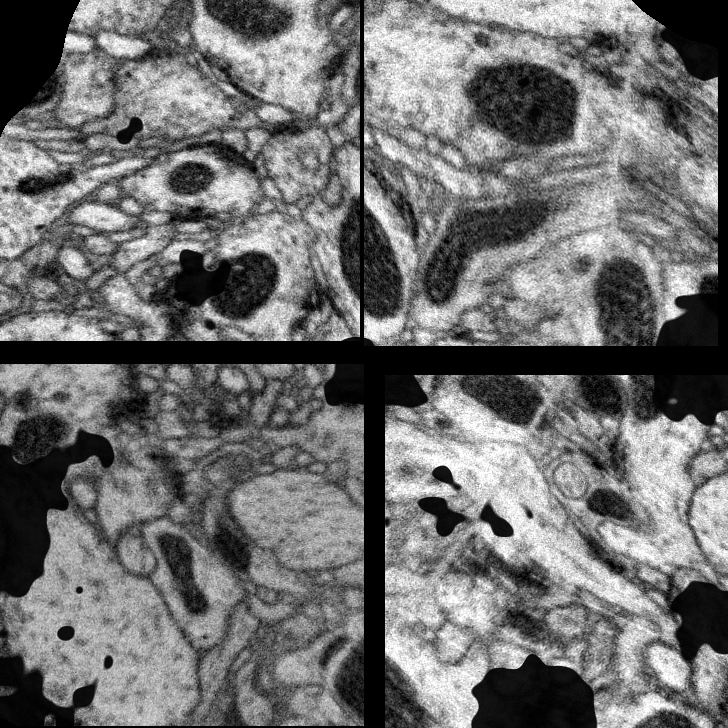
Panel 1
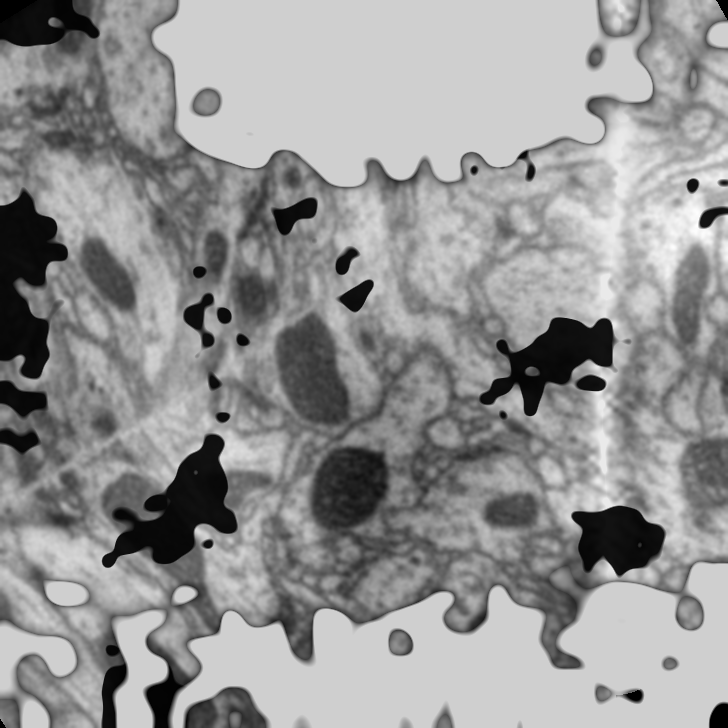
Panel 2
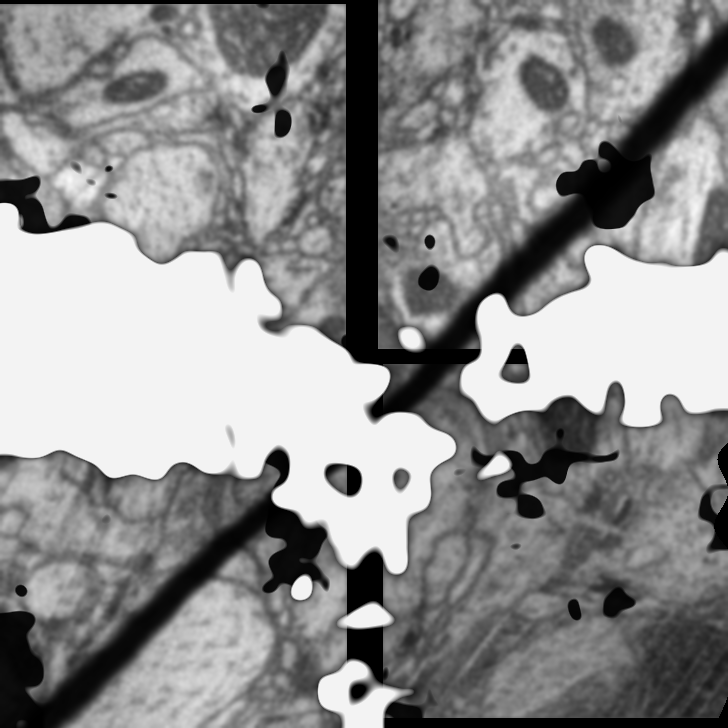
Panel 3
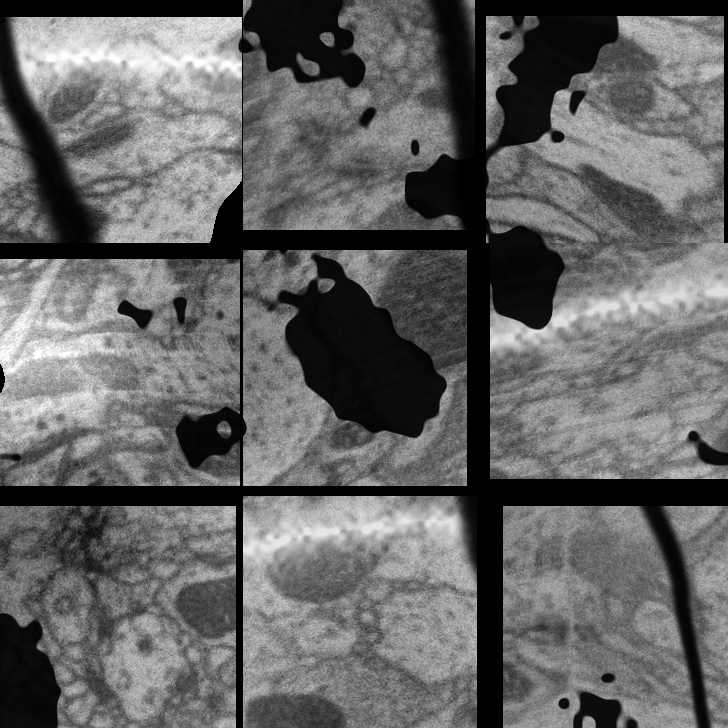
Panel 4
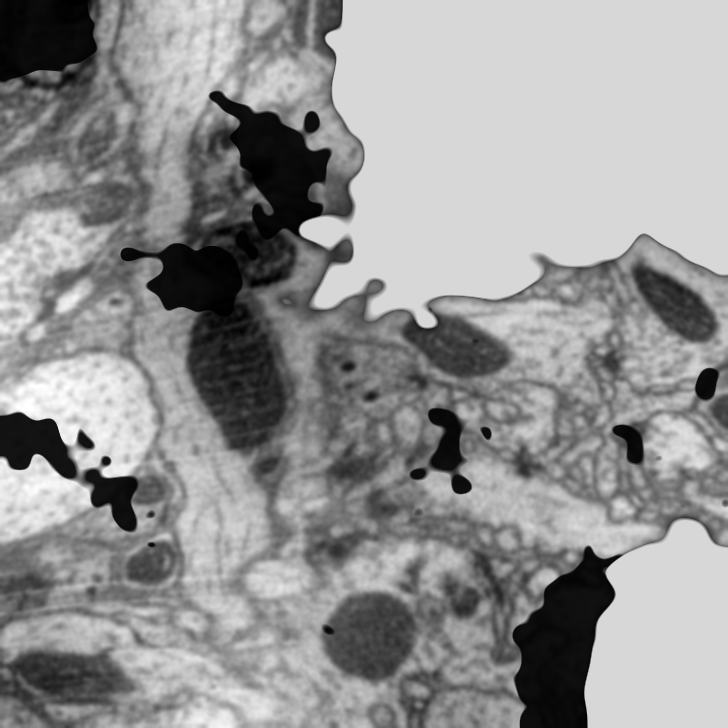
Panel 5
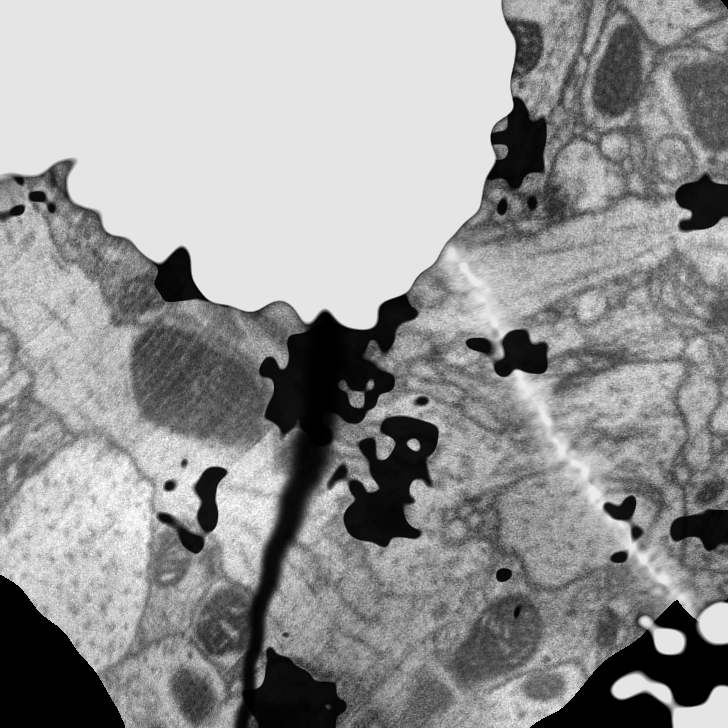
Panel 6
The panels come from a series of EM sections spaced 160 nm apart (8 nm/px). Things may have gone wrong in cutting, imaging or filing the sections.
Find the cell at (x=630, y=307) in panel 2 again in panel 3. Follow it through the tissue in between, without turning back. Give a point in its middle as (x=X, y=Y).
(x=122, y=142)

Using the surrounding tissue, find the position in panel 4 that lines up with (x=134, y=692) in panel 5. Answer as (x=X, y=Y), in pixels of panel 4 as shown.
(x=593, y=376)

